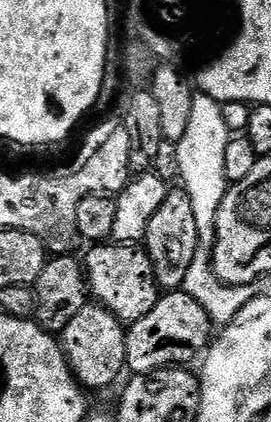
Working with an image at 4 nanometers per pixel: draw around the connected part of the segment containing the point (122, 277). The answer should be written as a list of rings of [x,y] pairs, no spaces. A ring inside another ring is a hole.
[[[105,241],[87,248],[88,256],[83,256],[88,289],[91,298],[107,311],[113,311],[120,322],[131,325],[142,321],[154,305],[158,305],[162,288],[156,281],[156,269],[147,251],[140,245],[129,245],[115,241]]]

